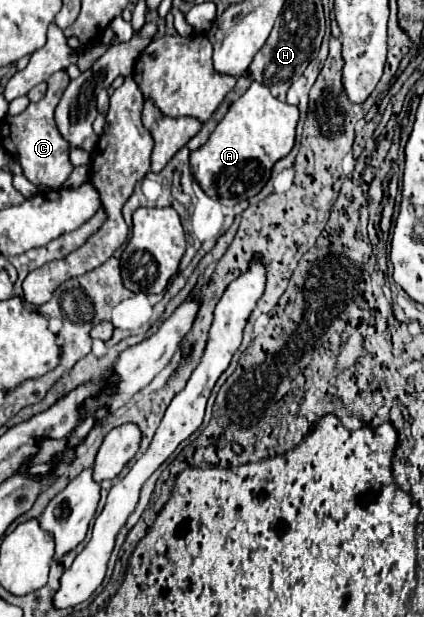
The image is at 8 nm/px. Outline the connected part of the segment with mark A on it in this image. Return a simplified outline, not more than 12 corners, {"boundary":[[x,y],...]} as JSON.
{"boundary":[[253,83],[191,153],[227,207],[293,149],[299,111]]}

